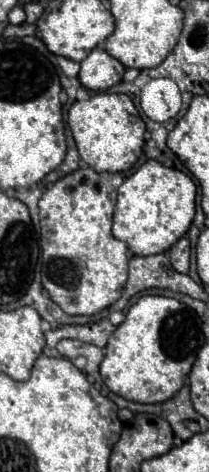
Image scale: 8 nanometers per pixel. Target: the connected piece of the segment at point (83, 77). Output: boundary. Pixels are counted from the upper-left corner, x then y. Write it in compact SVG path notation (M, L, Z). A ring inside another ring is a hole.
M96 47L80 63L78 79L90 91L106 91L122 81L124 71L126 67L118 59L112 59L102 47Z

